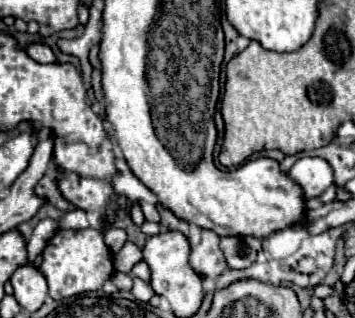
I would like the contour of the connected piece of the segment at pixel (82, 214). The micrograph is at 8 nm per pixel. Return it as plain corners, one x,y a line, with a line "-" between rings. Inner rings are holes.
70,211
60,219
58,225
62,229
86,229
86,227
90,227
86,221
86,211

